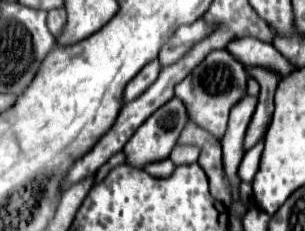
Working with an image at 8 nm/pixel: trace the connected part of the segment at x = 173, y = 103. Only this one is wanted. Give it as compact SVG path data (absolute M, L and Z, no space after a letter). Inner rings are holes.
M178 98L168 100L126 142L126 162L134 168L144 168L150 162L168 158L184 122L188 122L184 104Z

